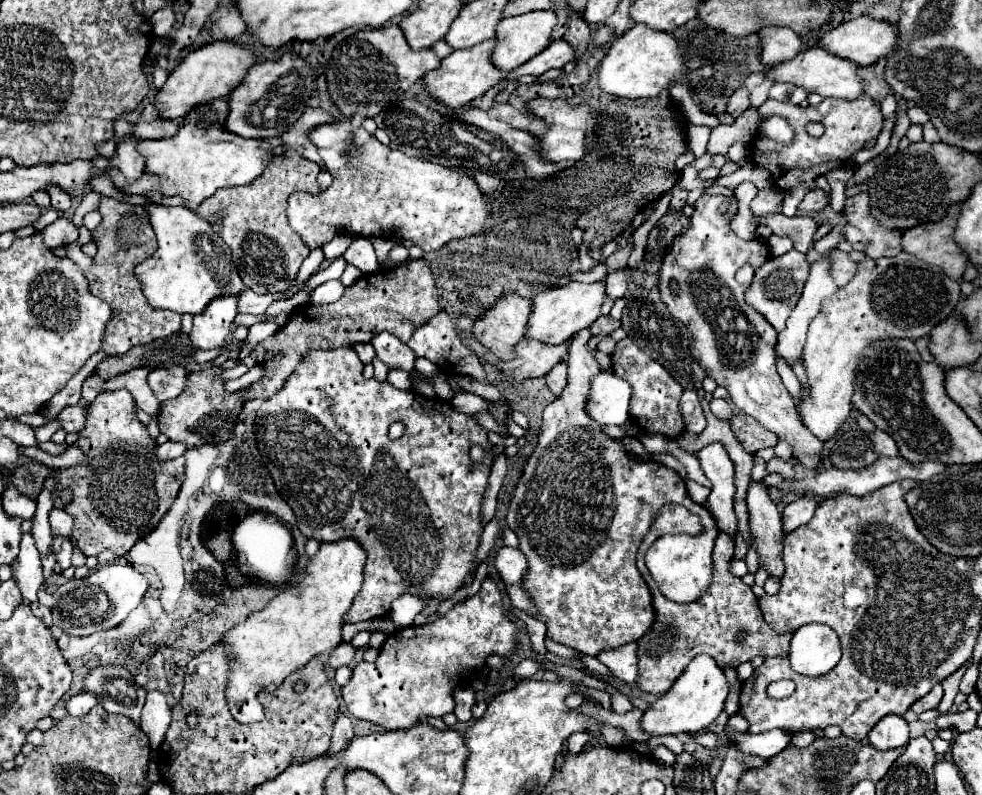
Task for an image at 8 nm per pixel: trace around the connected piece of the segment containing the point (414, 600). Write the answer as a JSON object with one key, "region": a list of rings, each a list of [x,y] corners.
{"region":[[[411,593],[397,597],[393,601],[389,613],[395,627],[405,629],[405,627],[413,625],[415,615],[419,615],[429,605],[429,601],[431,601],[431,597],[417,597],[417,595],[411,595]]]}

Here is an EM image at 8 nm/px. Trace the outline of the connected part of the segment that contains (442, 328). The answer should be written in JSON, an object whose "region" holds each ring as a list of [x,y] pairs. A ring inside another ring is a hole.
{"region":[[[443,311],[437,313],[431,321],[427,321],[425,325],[421,325],[419,329],[415,329],[415,333],[413,333],[413,337],[409,339],[407,345],[415,351],[417,357],[425,357],[425,359],[429,359],[433,365],[437,365],[439,371],[449,371],[449,363],[453,363],[453,367],[455,367],[457,373],[469,375],[469,377],[473,377],[473,379],[477,379],[477,381],[481,381],[481,383],[487,383],[487,379],[485,379],[485,375],[483,375],[483,367],[481,367],[479,361],[477,361],[477,355],[463,345],[461,337],[457,335],[457,331],[455,331],[455,327],[453,327],[451,315],[447,315],[447,313],[443,313]]]}

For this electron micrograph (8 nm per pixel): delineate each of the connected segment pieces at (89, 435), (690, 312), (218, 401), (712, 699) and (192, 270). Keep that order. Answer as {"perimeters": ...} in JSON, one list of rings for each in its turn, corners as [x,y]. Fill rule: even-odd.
{"perimeters":[[[[125,389],[101,391],[87,405],[85,415],[85,429],[77,433],[79,439],[75,445],[89,461],[57,471],[45,465],[21,465],[13,473],[13,485],[19,493],[37,501],[45,479],[55,477],[61,487],[69,487],[75,495],[73,503],[61,503],[61,509],[73,517],[73,539],[85,557],[97,555],[103,549],[121,557],[137,541],[147,537],[171,509],[184,481],[185,458],[181,456],[164,462],[157,459],[157,443],[149,437],[147,427],[137,419],[135,401]]],[[[703,195],[697,199],[689,231],[677,237],[671,251],[665,255],[659,281],[661,301],[667,305],[669,313],[689,329],[691,355],[705,369],[707,377],[729,391],[739,411],[757,419],[779,439],[785,439],[793,449],[793,457],[805,469],[817,469],[821,467],[823,443],[801,425],[797,407],[777,375],[773,353],[777,331],[761,313],[745,303],[745,287],[735,281],[739,267],[747,261],[755,269],[761,267],[769,251],[759,239],[739,239],[731,231],[727,215],[719,213],[721,203],[733,201],[725,195]],[[671,281],[679,283],[677,293],[671,291]]],[[[211,367],[199,373],[189,373],[185,381],[185,393],[181,393],[181,397],[177,399],[161,403],[159,429],[163,435],[167,435],[171,441],[183,441],[187,447],[221,443],[233,435],[233,427],[237,425],[237,417],[243,407],[243,399],[241,393],[227,393],[223,389],[225,381],[219,377],[221,371],[221,367]]],[[[697,655],[685,667],[685,673],[677,677],[673,687],[661,699],[657,699],[649,711],[645,711],[643,729],[649,735],[671,735],[671,733],[693,735],[715,721],[715,717],[723,711],[727,693],[729,693],[729,683],[717,661],[713,661],[713,657],[709,655]]],[[[147,203],[143,207],[149,213],[159,249],[153,257],[135,267],[135,277],[141,281],[145,299],[153,309],[169,309],[179,315],[199,315],[205,311],[205,305],[213,301],[213,297],[239,295],[245,289],[233,265],[231,249],[207,221],[195,215],[195,211],[157,203]]]]}

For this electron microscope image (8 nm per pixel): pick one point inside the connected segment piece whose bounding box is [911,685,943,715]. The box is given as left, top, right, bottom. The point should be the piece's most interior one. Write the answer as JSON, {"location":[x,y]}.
{"location":[931,700]}

